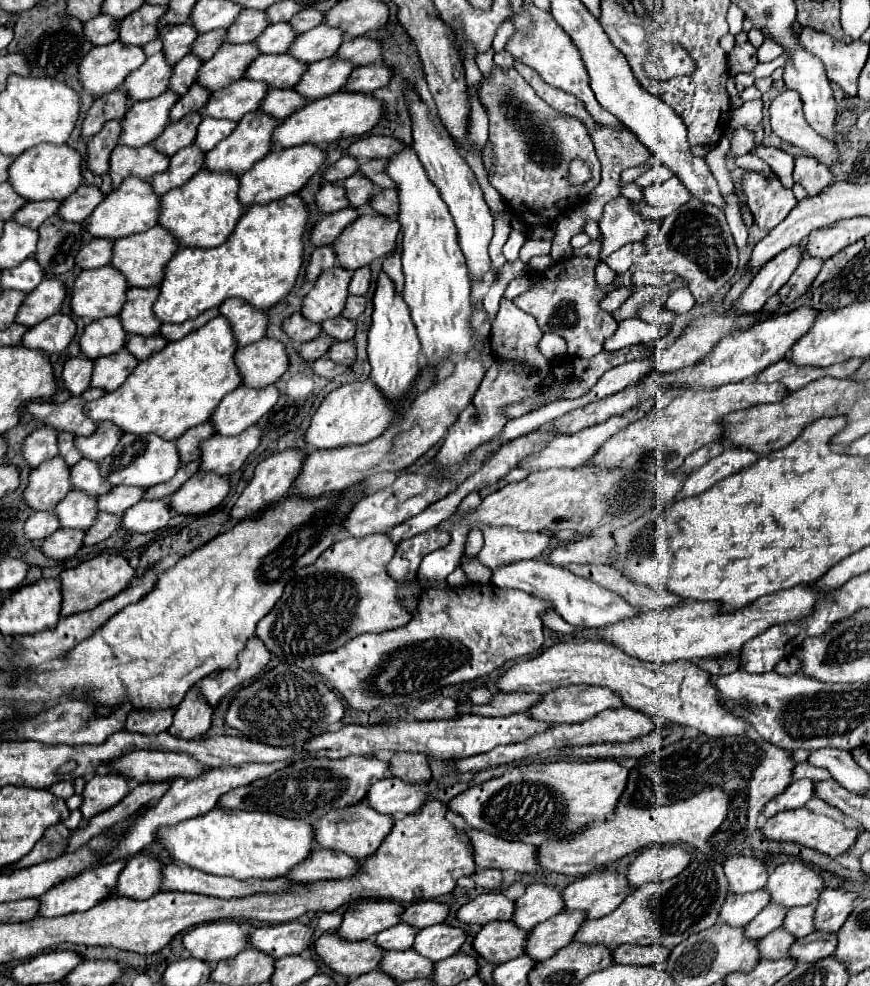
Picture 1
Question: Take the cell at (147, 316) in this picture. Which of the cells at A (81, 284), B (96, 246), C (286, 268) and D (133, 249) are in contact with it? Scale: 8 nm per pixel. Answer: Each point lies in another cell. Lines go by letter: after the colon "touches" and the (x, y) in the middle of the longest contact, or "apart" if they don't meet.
A: touches (125, 302)
B: apart
C: touches (154, 303)
D: touches (144, 287)

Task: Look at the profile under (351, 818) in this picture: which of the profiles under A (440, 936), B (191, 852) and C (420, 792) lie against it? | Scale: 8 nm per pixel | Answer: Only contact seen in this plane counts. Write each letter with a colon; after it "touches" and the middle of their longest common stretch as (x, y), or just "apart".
A: apart
B: touches (312, 835)
C: touches (376, 811)

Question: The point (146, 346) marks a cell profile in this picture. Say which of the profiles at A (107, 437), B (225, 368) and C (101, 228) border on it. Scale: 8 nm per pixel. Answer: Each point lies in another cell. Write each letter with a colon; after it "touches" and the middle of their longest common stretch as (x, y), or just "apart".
A: apart
B: touches (154, 353)
C: apart

